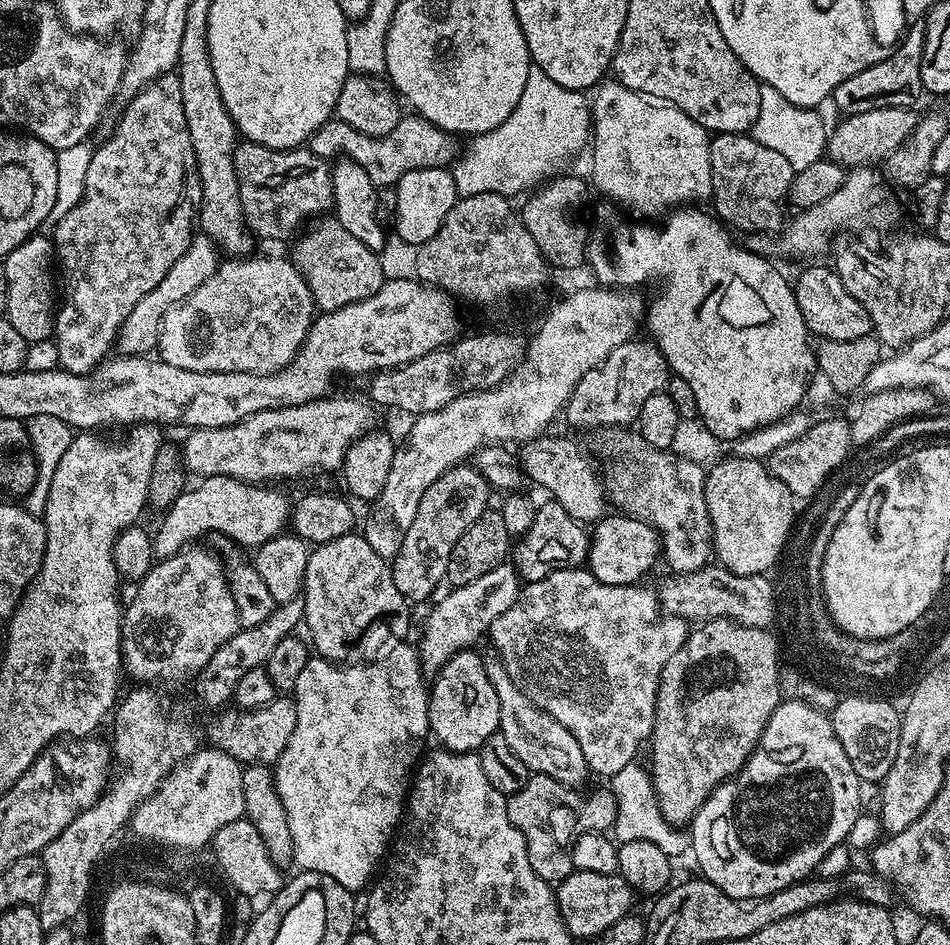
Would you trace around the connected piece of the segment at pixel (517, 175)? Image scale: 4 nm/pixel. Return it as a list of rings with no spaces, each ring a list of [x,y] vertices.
[[[532,65],[527,70],[526,85],[518,104],[506,118],[506,122],[494,132],[475,135],[461,158],[459,155],[452,170],[457,193],[460,196],[498,193],[501,196],[512,198],[524,188],[531,189],[545,179],[544,171],[554,169],[564,159],[580,151],[583,146],[585,149],[590,138],[591,121],[591,105],[586,101],[584,92],[572,91],[558,85],[558,82],[554,82],[541,67]]]

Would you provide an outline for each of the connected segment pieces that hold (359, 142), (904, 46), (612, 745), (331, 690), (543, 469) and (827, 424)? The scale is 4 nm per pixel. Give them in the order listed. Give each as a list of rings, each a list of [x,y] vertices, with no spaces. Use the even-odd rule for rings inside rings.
[[[415,114],[405,115],[385,136],[371,136],[354,128],[346,126],[346,122],[330,118],[321,124],[317,132],[306,141],[306,147],[314,154],[325,158],[332,158],[339,154],[341,157],[358,162],[366,174],[370,174],[370,182],[374,182],[377,189],[394,186],[410,170],[419,168],[448,168],[453,163],[452,140],[453,133],[444,132],[434,126],[423,116]],[[335,152],[340,152],[336,153]],[[333,155],[333,156],[332,156]]]
[[[916,22],[916,24],[905,31],[900,44],[891,53],[889,59],[878,62],[874,66],[870,66],[866,70],[862,70],[858,74],[854,74],[850,78],[846,78],[846,82],[842,82],[832,91],[831,103],[836,103],[836,108],[840,114],[844,116],[857,116],[858,114],[866,114],[866,110],[882,110],[883,108],[912,108],[915,100],[922,96],[924,87],[922,86],[922,58],[924,57],[924,25]]]
[[[583,567],[560,568],[546,578],[525,583],[520,589],[520,596],[514,602],[514,606],[510,606],[510,610],[506,610],[506,614],[498,614],[490,629],[492,644],[496,647],[493,648],[495,655],[499,656],[500,661],[504,663],[506,674],[510,674],[514,686],[518,686],[518,690],[522,690],[522,694],[526,694],[526,698],[530,698],[530,702],[534,702],[542,710],[546,710],[546,714],[550,714],[558,722],[562,722],[562,726],[566,726],[566,730],[570,730],[570,734],[574,734],[574,738],[578,738],[578,742],[582,746],[582,754],[588,763],[589,773],[596,775],[597,772],[604,778],[618,774],[618,770],[622,770],[622,766],[633,763],[637,759],[636,751],[640,748],[640,739],[643,736],[644,739],[651,737],[652,727],[656,721],[656,699],[662,670],[666,666],[666,662],[670,662],[670,658],[674,658],[674,654],[678,654],[678,650],[686,642],[690,631],[689,621],[677,616],[662,614],[657,597],[653,593],[651,596],[646,589],[640,587],[636,584],[610,586],[606,582],[598,582],[598,578],[594,578],[594,574]]]
[[[396,642],[396,645],[381,660],[369,659],[367,662],[338,664],[323,658],[309,658],[306,666],[302,666],[302,674],[298,674],[298,682],[294,689],[296,706],[294,732],[290,734],[286,748],[282,750],[274,765],[278,798],[282,798],[282,806],[286,810],[286,822],[290,822],[290,838],[294,838],[293,861],[297,865],[300,863],[304,872],[318,872],[321,876],[329,876],[334,878],[334,882],[353,890],[359,890],[364,883],[367,885],[373,879],[378,865],[385,859],[406,811],[406,797],[410,791],[410,781],[414,775],[414,769],[425,751],[424,739],[429,739],[430,736],[428,726],[430,692],[426,687],[425,673],[420,670],[420,654],[413,645],[411,648],[408,644],[400,643],[404,642]]]
[[[545,434],[528,440],[517,451],[521,471],[548,490],[548,494],[559,502],[564,510],[583,524],[594,524],[605,515],[606,496],[595,460],[576,442],[562,436]]]
[[[845,417],[815,421],[806,434],[780,447],[769,457],[772,471],[791,490],[793,497],[809,499],[818,486],[827,481],[833,475],[831,473],[847,458],[853,445],[849,426],[850,422]]]

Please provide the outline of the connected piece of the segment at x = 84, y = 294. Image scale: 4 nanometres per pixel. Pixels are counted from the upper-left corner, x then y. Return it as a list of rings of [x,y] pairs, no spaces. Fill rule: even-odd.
[[[175,71],[162,73],[158,78],[151,80],[137,96],[131,97],[127,103],[120,121],[116,124],[116,129],[112,132],[112,137],[92,153],[90,166],[86,170],[82,198],[66,214],[66,218],[56,223],[54,229],[55,255],[58,257],[59,267],[64,267],[64,284],[68,287],[68,297],[65,298],[64,305],[62,303],[59,305],[55,313],[54,339],[58,346],[59,367],[65,372],[73,372],[79,376],[84,372],[91,372],[97,364],[104,363],[106,357],[113,351],[116,335],[124,319],[132,313],[134,306],[138,306],[138,302],[142,302],[142,298],[146,298],[146,294],[150,294],[150,290],[158,286],[158,282],[162,282],[162,278],[166,278],[170,266],[174,266],[174,262],[178,262],[178,258],[186,254],[200,210],[202,186],[198,178],[198,162],[194,158],[194,142],[190,142],[190,126],[186,126],[186,110],[182,110],[182,82],[179,75]]]

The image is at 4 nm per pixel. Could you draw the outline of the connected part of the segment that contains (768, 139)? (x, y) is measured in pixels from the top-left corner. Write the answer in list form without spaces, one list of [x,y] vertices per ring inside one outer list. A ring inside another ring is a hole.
[[[761,85],[759,96],[759,114],[752,129],[755,140],[782,154],[792,170],[797,173],[823,159],[827,149],[828,128],[820,112],[813,108],[794,106],[782,97],[778,90],[768,85]]]

